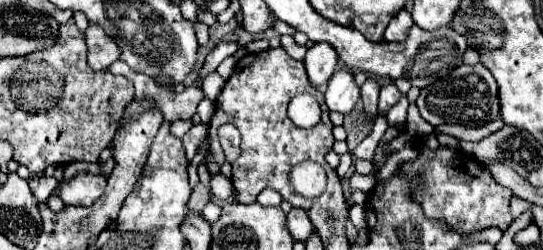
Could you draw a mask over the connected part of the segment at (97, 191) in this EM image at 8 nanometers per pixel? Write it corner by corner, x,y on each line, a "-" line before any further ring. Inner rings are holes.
78,173
58,187
58,197
64,201
64,205
90,207
104,193
104,187
106,179
102,175

